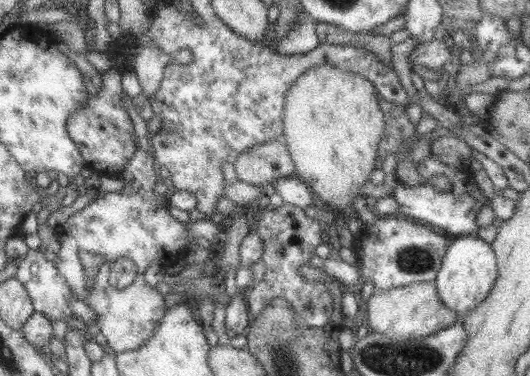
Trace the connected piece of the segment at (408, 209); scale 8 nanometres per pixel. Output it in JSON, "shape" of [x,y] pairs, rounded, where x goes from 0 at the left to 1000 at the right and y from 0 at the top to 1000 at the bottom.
{"shape":[[[800,423],[800,431],[794,431],[794,447],[789,449],[789,460],[798,476],[813,476],[813,471],[819,471],[821,465],[836,465],[849,484],[849,508],[826,508],[826,500],[821,500],[808,484],[791,487],[781,497],[766,497],[751,489],[742,497],[742,505],[738,508],[738,519],[751,543],[751,574],[809,598],[817,609],[828,612],[853,633],[858,628],[887,628],[896,622],[904,606],[898,598],[898,590],[894,590],[898,566],[913,540],[925,540],[925,532],[917,532],[913,516],[902,511],[902,497],[892,476],[883,471],[883,460],[875,460],[875,455],[857,455],[855,444],[845,444],[843,439],[830,434],[825,423]]]}

